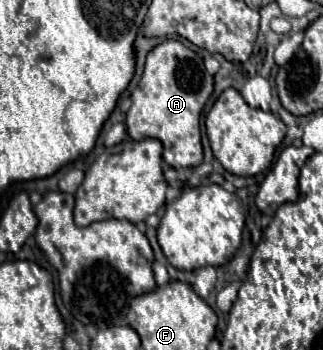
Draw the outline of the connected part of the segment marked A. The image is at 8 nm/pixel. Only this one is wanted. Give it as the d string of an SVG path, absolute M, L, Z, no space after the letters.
M163 41L149 51L139 89L131 93L131 109L127 111L127 133L139 139L159 139L163 143L163 159L167 165L197 167L203 161L201 147L201 111L213 93L213 75L207 73L203 59L181 41Z

